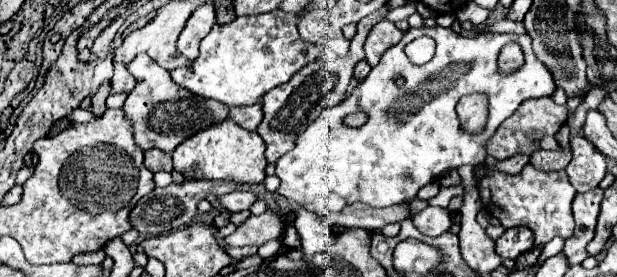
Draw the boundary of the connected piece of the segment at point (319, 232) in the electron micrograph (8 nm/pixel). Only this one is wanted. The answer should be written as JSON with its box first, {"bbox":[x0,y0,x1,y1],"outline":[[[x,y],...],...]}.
{"bbox":[294,208,334,260],"outline":[[[304,208],[298,210],[294,226],[302,238],[302,250],[304,250],[306,260],[312,260],[316,252],[326,252],[334,242],[332,230]]]}

